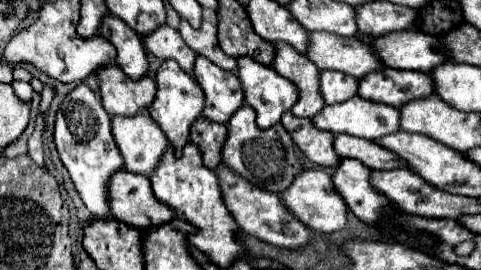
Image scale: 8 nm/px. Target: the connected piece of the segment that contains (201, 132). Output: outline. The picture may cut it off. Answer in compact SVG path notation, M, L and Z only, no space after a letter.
M200 118L190 130L190 140L200 148L204 164L210 170L216 170L222 162L222 146L226 142L226 136L228 136L228 128L224 124L206 118Z

